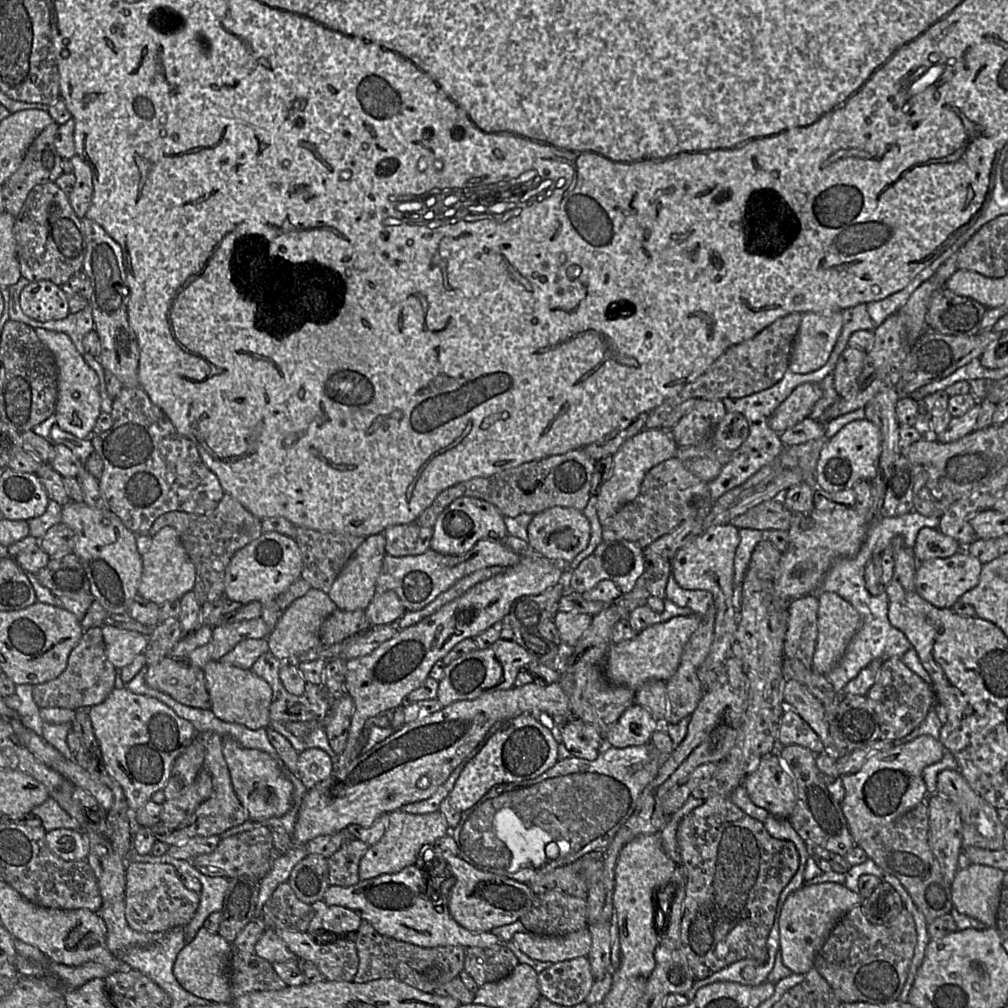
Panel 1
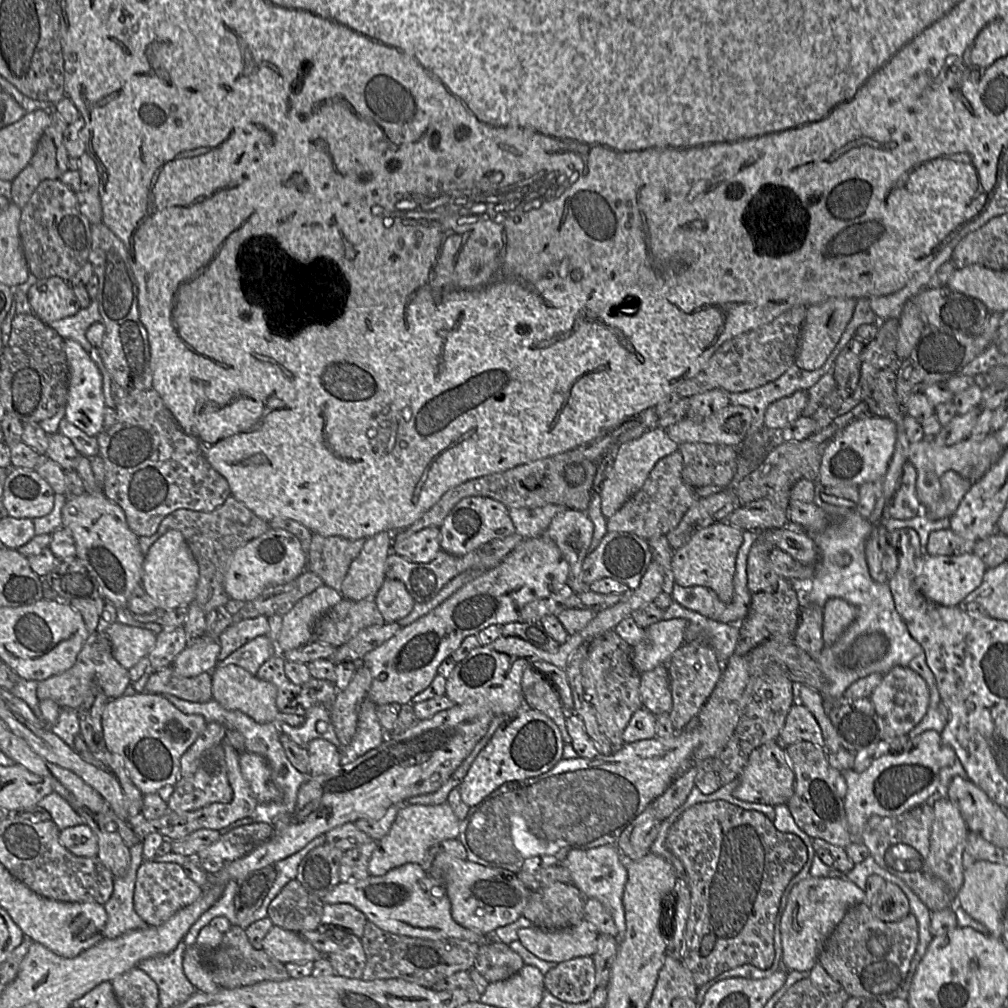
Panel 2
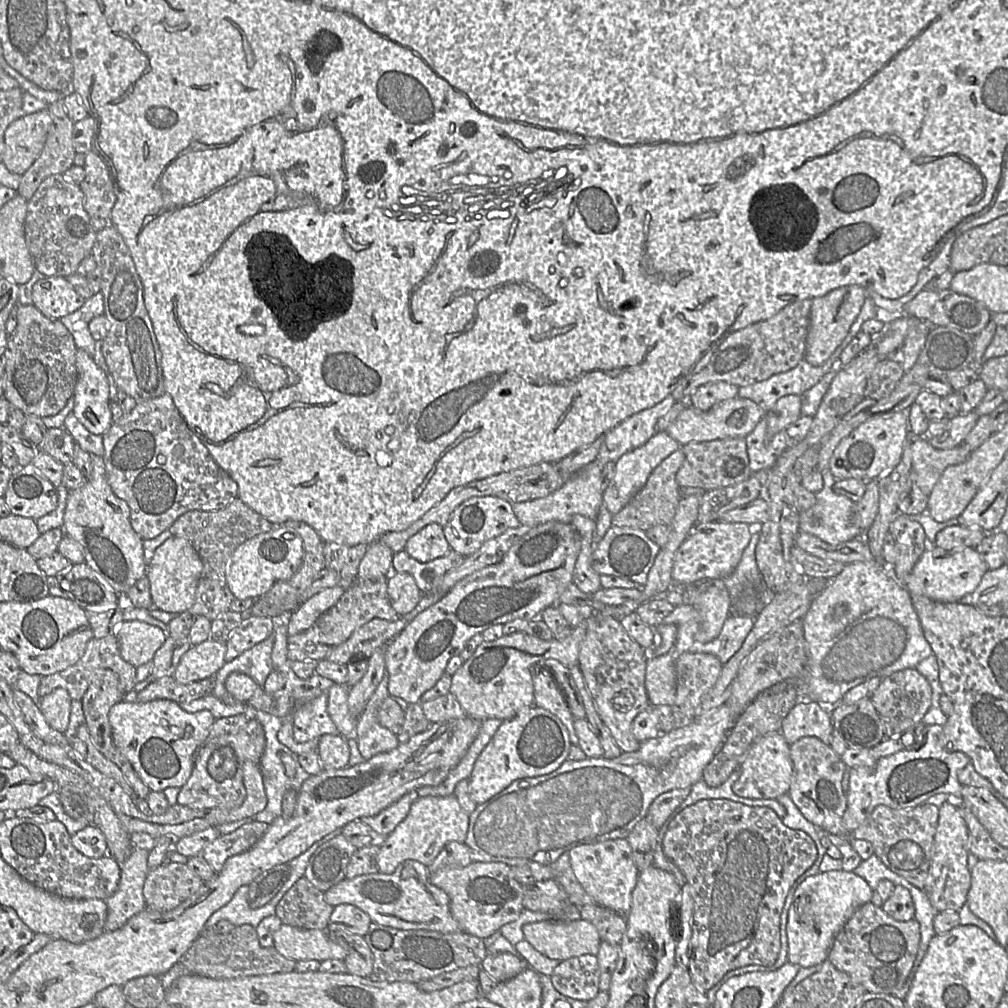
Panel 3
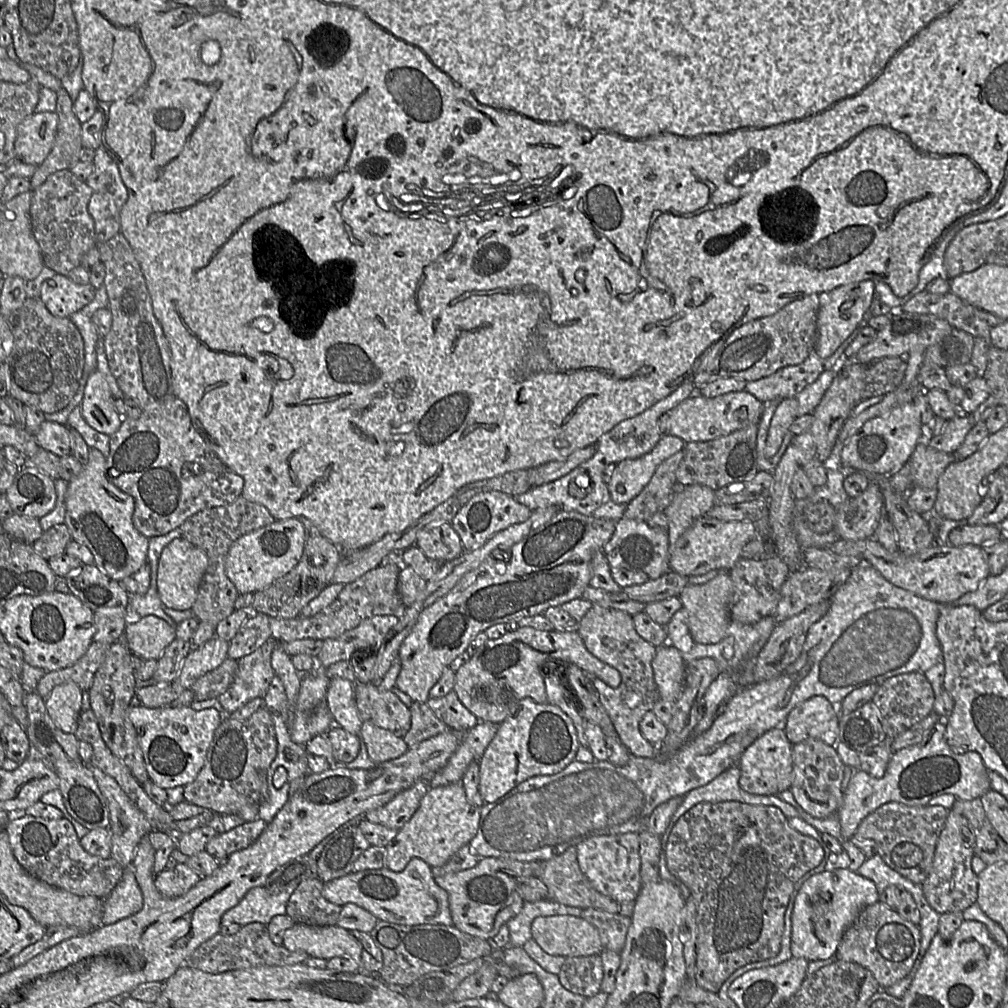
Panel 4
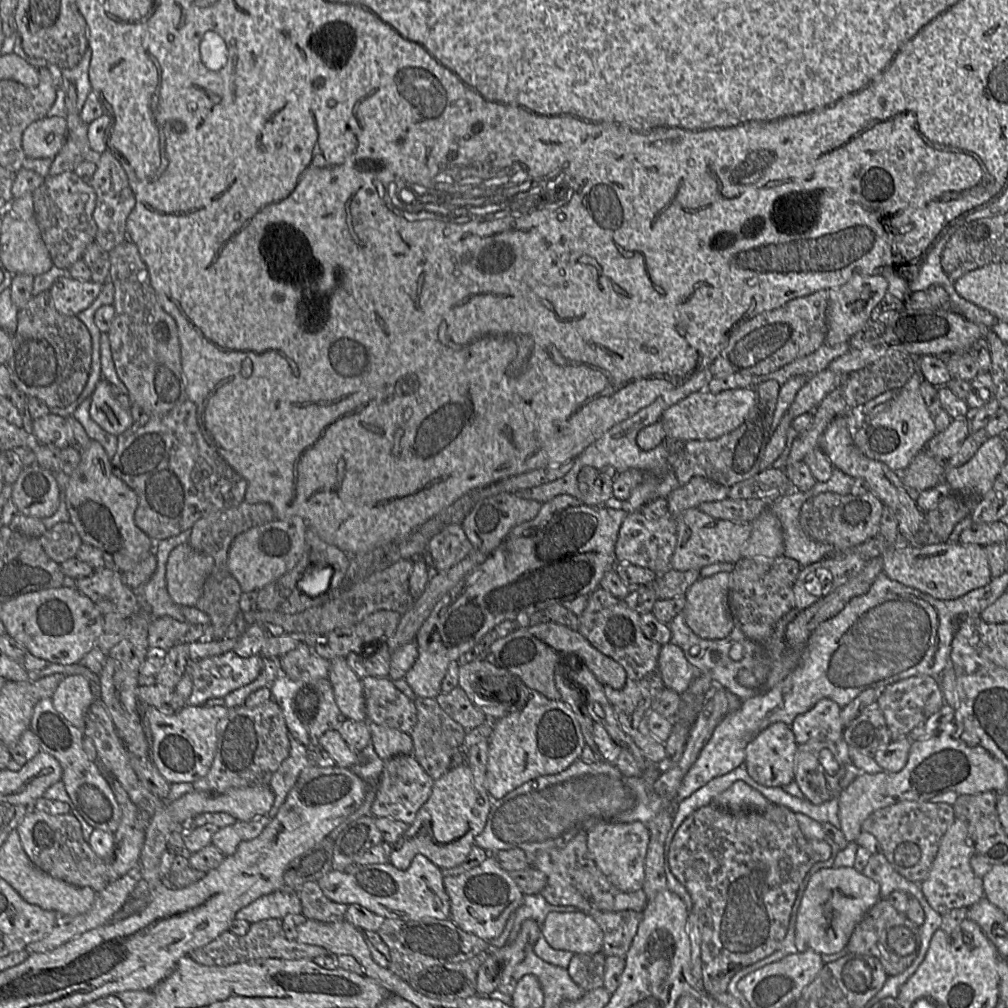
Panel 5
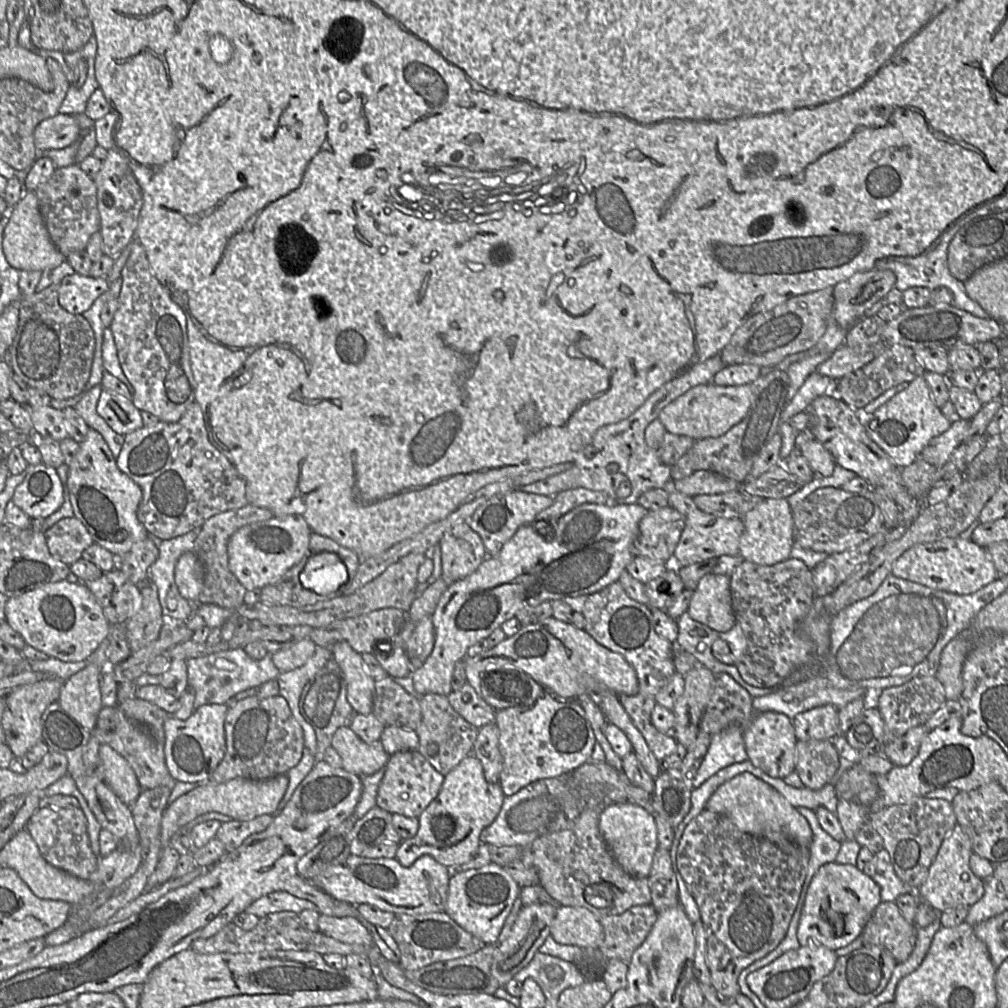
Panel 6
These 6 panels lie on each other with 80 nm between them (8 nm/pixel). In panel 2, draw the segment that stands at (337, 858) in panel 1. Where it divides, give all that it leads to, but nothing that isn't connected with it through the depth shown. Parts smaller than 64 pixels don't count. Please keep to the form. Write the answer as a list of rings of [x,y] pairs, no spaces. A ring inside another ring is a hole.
[[[372,841],[345,851],[340,861],[340,882],[354,882],[369,877],[368,864],[376,846],[377,842]]]

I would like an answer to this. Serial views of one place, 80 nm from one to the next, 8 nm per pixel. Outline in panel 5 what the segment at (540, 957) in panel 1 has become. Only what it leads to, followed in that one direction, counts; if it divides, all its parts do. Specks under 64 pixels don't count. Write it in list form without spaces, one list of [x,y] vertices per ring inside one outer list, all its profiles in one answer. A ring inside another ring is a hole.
[[[580,910],[549,913],[540,929],[541,936],[556,950],[594,954],[602,949],[602,930],[591,916]]]

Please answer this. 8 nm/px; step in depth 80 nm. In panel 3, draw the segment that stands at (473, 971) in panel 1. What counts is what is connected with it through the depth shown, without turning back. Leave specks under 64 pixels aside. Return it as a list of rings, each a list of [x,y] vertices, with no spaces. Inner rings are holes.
[[[488,952],[480,967],[495,982],[502,983],[517,976],[528,965],[520,955]]]

